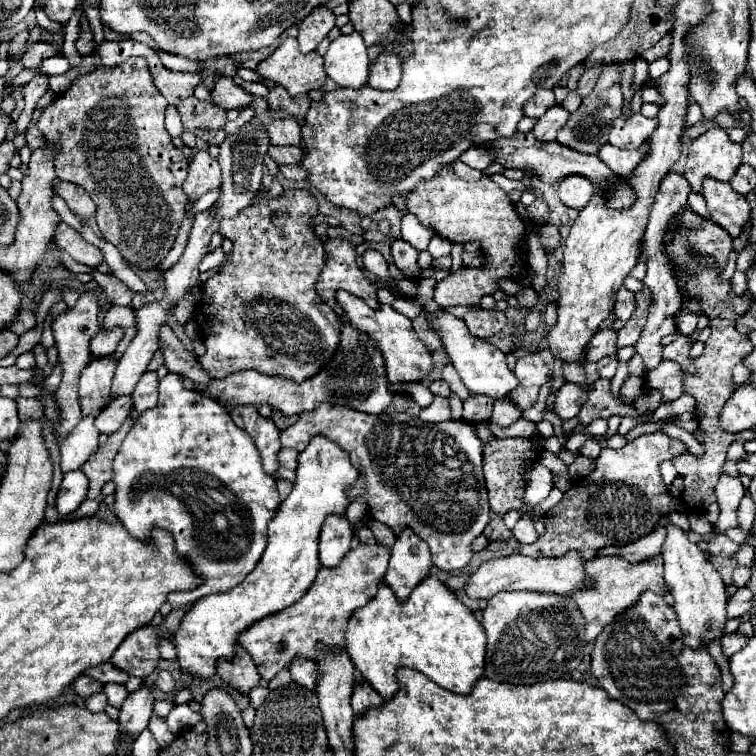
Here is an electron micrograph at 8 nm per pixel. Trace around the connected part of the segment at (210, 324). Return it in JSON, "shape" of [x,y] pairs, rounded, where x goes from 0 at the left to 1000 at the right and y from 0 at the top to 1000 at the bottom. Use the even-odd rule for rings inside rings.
{"shape":[[[344,249],[336,267],[331,272],[325,272],[315,286],[291,291],[291,310],[296,315],[307,317],[307,347],[299,349],[286,365],[275,368],[275,373],[267,376],[267,386],[278,394],[278,399],[265,399],[265,402],[259,402],[259,410],[257,410],[257,426],[262,429],[267,452],[272,455],[272,471],[265,474],[265,481],[270,481],[270,489],[280,492],[280,497],[286,497],[286,500],[299,500],[299,497],[317,492],[317,489],[341,489],[349,495],[381,497],[381,503],[397,505],[397,503],[407,503],[407,497],[415,497],[418,492],[423,492],[423,487],[439,474],[439,468],[447,458],[447,421],[434,405],[426,402],[426,397],[421,397],[421,389],[415,384],[418,368],[423,365],[423,357],[429,352],[426,317],[415,307],[415,288],[421,286],[421,265],[407,251],[386,251],[384,249],[384,251],[376,251],[373,259],[368,259],[368,262],[354,262],[349,254],[352,251]]]}

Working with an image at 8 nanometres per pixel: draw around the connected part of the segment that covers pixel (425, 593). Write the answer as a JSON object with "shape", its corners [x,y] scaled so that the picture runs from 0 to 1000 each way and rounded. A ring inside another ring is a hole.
{"shape":[[[566,762],[534,799],[524,794],[511,772],[503,772],[497,791],[466,812],[458,836],[458,862],[468,884],[479,889],[484,902],[508,926],[526,915],[526,884],[556,886],[579,907],[619,921],[640,894],[643,836],[595,778],[579,765]]]}

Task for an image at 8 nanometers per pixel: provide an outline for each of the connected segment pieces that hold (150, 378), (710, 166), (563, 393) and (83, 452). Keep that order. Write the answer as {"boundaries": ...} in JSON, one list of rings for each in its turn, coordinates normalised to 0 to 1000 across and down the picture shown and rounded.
{"boundaries":[[[[193,492],[185,500],[185,505],[175,521],[175,529],[177,529],[180,545],[193,545],[209,534],[209,497],[206,497],[206,492]]],[[[942,169],[913,190],[905,230],[910,233],[915,251],[929,257],[931,235],[966,241],[979,217],[981,217],[979,190],[966,188],[958,169]]],[[[749,505],[738,521],[735,521],[735,532],[733,532],[733,545],[743,553],[743,556],[754,556],[759,550],[765,550],[770,534],[778,529],[778,516],[772,511],[765,508],[754,508]]],[[[108,550],[103,563],[82,582],[79,587],[82,627],[95,622],[108,622],[114,608],[127,598],[132,571],[124,563],[124,553],[127,550]]]]}

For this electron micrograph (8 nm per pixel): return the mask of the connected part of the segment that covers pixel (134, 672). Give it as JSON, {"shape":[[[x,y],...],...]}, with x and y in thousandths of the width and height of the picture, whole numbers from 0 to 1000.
{"shape":[[[188,828],[159,852],[146,876],[151,878],[151,884],[172,894],[193,897],[204,889],[212,876],[212,862],[206,852],[209,847],[212,841],[204,836],[201,828]]]}

